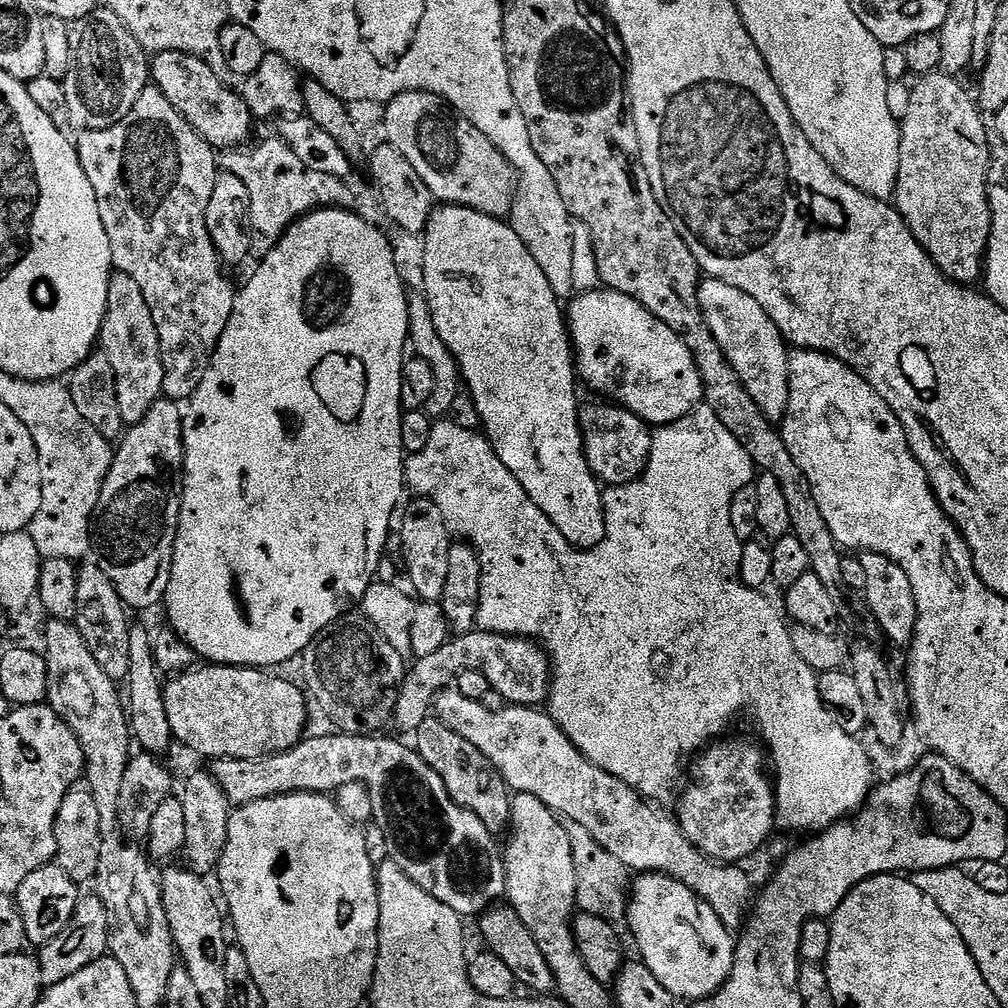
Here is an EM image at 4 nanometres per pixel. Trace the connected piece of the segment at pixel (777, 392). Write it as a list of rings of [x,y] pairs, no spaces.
[[[708,278],[699,285],[698,295],[700,297],[700,310],[704,313],[704,321],[708,323],[708,329],[712,331],[712,337],[722,346],[722,350],[728,353],[728,360],[732,368],[740,375],[740,379],[748,386],[748,391],[756,397],[756,403],[761,405],[765,413],[773,417],[780,416],[788,408],[788,403],[794,400],[794,384],[790,379],[792,374],[792,362],[790,359],[790,348],[786,343],[786,337],[772,318],[768,311],[750,294],[730,286],[726,282],[715,278]]]

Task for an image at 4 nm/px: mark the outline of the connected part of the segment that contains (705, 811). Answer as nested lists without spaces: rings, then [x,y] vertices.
[[[732,740],[729,744],[717,743],[707,750],[699,753],[698,759],[695,761],[696,764],[696,781],[692,784],[692,789],[688,792],[688,797],[684,800],[684,820],[682,819],[682,827],[686,838],[690,838],[690,842],[697,848],[702,854],[706,854],[712,860],[716,860],[719,864],[726,864],[729,866],[739,865],[740,860],[748,860],[768,839],[772,836],[772,831],[775,830],[776,824],[778,825],[778,805],[776,802],[776,790],[774,787],[774,780],[768,777],[768,768],[764,765],[764,752],[765,749],[761,747],[759,743],[751,744],[748,740]]]

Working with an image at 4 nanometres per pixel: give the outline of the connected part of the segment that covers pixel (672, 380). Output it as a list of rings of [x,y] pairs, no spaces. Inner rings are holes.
[[[603,290],[588,292],[580,296],[566,312],[566,323],[570,329],[574,355],[578,361],[578,372],[596,388],[613,396],[617,405],[623,406],[636,416],[641,416],[649,426],[676,426],[696,407],[706,400],[704,375],[696,362],[688,342],[671,326],[662,322],[650,310],[646,310],[634,298],[621,292]]]

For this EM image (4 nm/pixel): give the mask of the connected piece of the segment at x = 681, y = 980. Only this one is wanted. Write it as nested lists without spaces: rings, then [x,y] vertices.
[[[655,874],[641,880],[644,881],[634,888],[632,928],[644,955],[642,963],[681,1001],[697,1002],[715,996],[732,976],[737,957],[733,933],[690,886]]]

